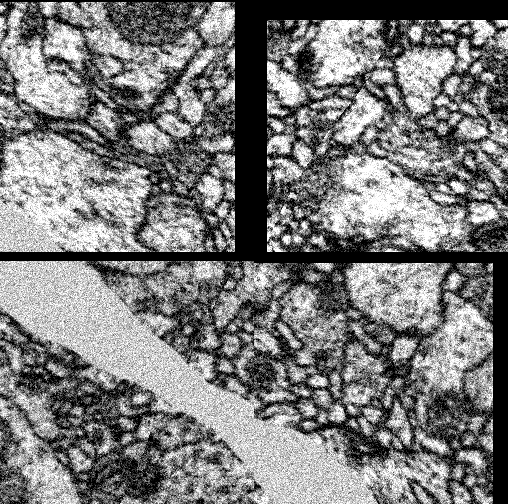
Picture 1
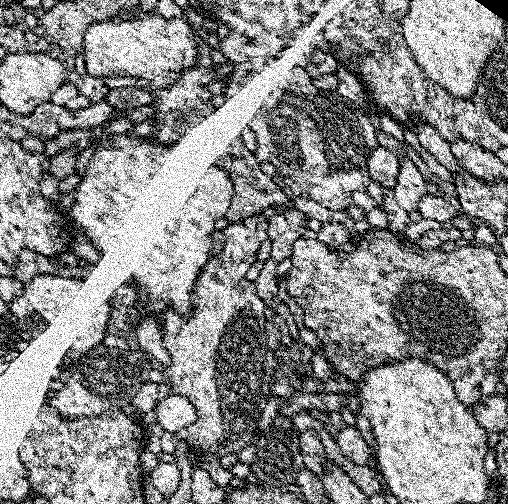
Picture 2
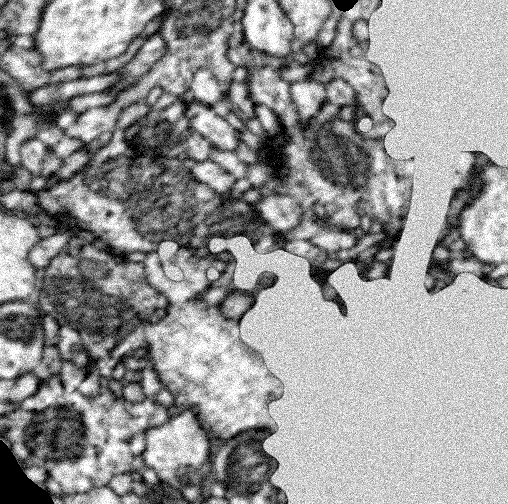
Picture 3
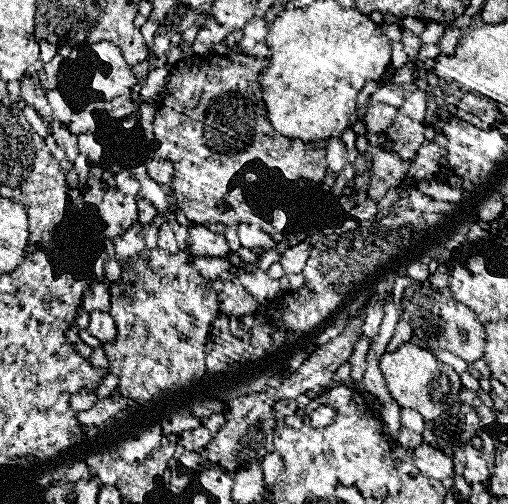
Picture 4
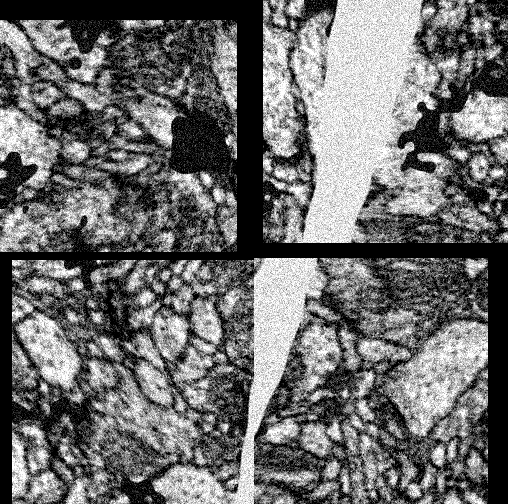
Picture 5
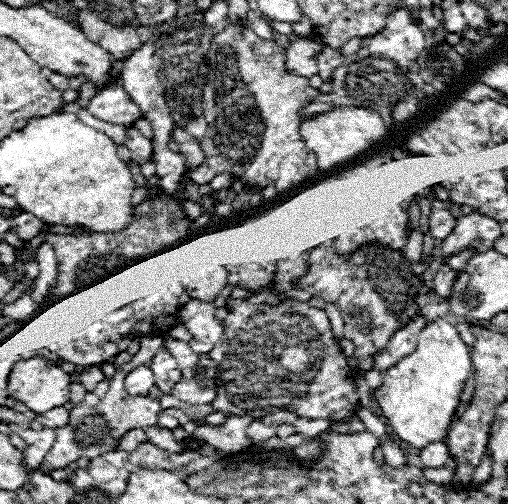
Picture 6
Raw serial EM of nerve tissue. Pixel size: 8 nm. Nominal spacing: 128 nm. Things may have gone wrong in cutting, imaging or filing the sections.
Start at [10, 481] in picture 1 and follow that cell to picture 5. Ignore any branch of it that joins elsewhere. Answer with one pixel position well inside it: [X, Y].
[51, 351]

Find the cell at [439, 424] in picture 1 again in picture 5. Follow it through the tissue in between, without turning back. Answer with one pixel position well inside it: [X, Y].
[427, 389]

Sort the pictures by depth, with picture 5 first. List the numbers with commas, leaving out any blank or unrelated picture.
5, 3, 6, 2, 4, 1

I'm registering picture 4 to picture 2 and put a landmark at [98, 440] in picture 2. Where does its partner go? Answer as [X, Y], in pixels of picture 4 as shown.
[498, 302]

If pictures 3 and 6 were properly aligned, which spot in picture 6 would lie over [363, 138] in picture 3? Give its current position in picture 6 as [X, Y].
[69, 269]

